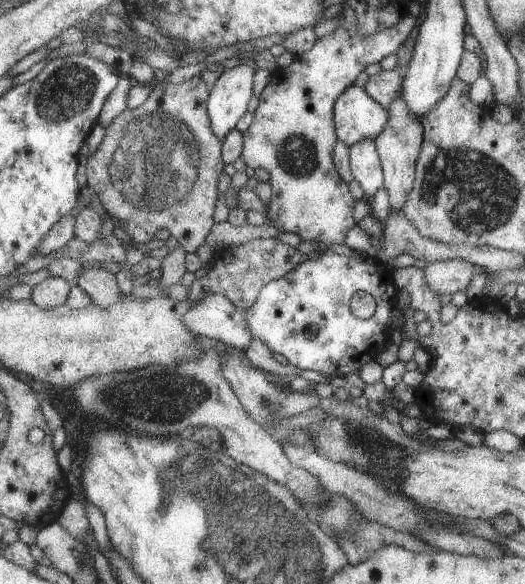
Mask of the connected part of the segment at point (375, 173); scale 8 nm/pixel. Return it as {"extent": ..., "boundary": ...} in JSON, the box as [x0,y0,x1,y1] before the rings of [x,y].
{"extent":[351,139,385,200],"boundary":[[[364,139],[351,146],[351,167],[366,199],[371,200],[385,186],[385,172],[374,139]]]}

